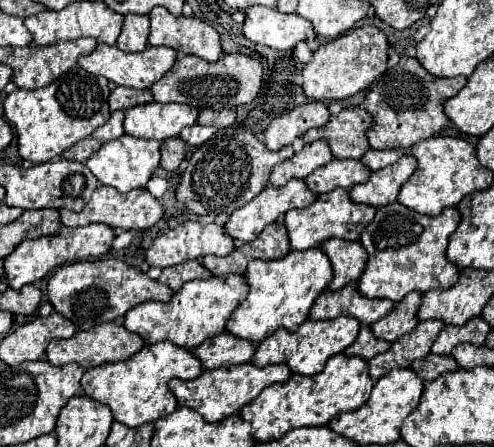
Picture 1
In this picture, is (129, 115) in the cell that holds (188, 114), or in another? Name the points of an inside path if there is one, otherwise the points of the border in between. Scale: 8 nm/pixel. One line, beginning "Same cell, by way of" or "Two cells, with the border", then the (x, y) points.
Same cell, by way of (171, 116), (159, 122), (147, 117)

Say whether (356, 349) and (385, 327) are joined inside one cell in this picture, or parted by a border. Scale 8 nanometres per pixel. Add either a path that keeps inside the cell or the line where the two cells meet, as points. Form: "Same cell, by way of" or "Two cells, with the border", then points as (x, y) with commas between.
Two cells, with the border (369, 325), (371, 333), (374, 334), (376, 338), (387, 340), (391, 343)

